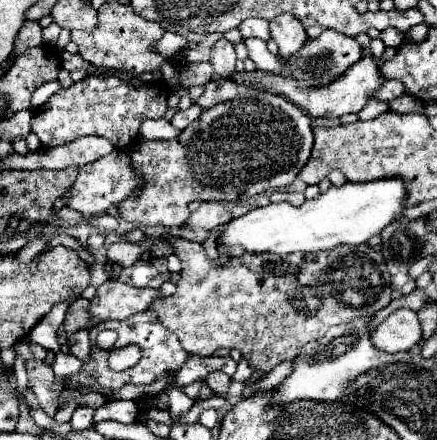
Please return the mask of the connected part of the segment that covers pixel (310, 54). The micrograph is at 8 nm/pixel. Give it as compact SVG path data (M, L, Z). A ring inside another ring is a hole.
M326 29L318 39L308 39L306 45L302 47L302 51L298 51L294 57L290 57L290 65L292 65L292 75L304 85L304 87L320 87L326 85L330 81L334 81L336 77L340 77L348 67L352 67L356 61L362 59L362 49L356 43L354 37L342 35L338 31L330 31Z

